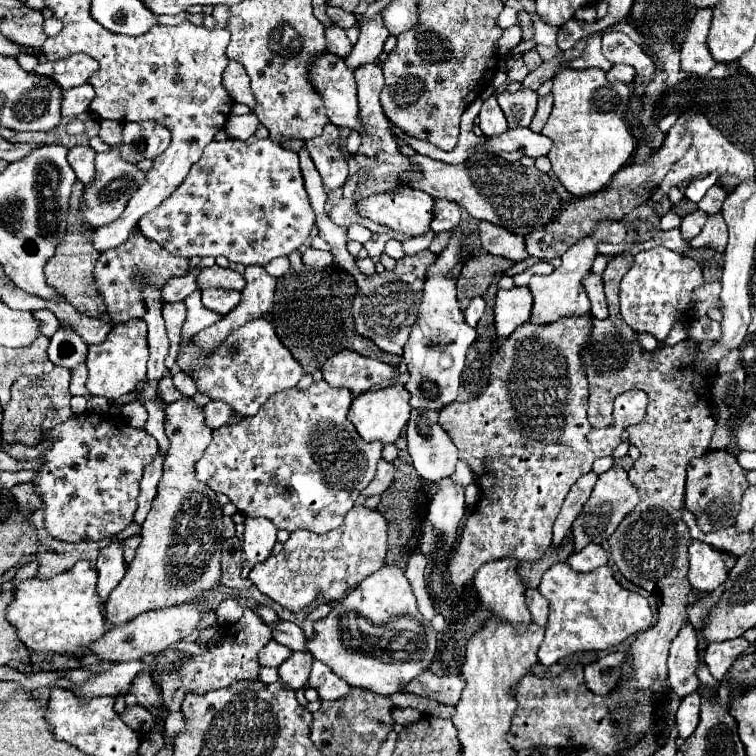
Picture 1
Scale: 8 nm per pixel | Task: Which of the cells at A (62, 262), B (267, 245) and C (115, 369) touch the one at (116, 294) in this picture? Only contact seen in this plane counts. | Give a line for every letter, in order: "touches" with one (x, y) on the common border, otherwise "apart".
A: touches (96, 285)
B: touches (164, 248)
C: touches (128, 320)

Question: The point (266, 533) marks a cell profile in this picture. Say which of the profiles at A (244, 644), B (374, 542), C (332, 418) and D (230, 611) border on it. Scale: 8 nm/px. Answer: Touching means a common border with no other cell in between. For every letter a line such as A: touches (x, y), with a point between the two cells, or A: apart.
A: apart
B: touches (260, 561)
C: touches (264, 518)
D: apart

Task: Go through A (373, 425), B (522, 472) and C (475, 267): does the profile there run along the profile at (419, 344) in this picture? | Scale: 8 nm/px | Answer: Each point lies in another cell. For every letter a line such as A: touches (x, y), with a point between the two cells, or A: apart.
A: touches (409, 395)
B: touches (446, 405)
C: touches (469, 258)

